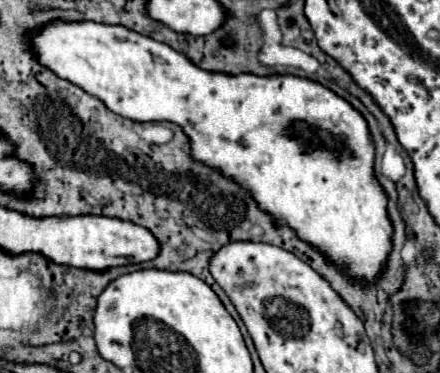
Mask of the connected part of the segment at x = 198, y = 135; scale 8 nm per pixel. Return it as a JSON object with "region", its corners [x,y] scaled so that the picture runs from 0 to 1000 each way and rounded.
{"region":[[[116,59],[75,102],[75,123],[80,123],[80,139],[84,139],[93,172],[107,172],[107,182],[116,182],[134,209],[161,214],[166,225],[184,231],[193,247],[234,268],[252,300],[261,300],[280,316],[293,316],[302,327],[393,327],[393,332],[402,332],[420,354],[420,365],[430,370],[439,429],[448,429],[475,450],[498,456],[507,472],[525,477],[548,504],[557,504],[575,525],[575,536],[584,542],[589,563],[607,568],[620,590],[648,590],[652,606],[680,633],[680,643],[698,649],[707,665],[730,676],[793,751],[825,761],[825,756],[857,756],[870,740],[870,724],[875,724],[875,713],[884,702],[884,681],[889,681],[893,601],[880,579],[884,531],[852,472],[852,386],[848,386],[848,370],[843,370],[843,354],[839,354],[839,338],[834,338],[834,322],[825,316],[825,306],[816,295],[807,295],[784,263],[766,257],[757,241],[739,236],[725,220],[711,220],[702,209],[680,209],[680,204],[661,204],[661,198],[580,204],[580,198],[552,193],[552,198],[530,204],[530,198],[461,188],[448,172],[439,172],[425,150],[393,134],[389,123],[380,123],[370,113],[352,113],[339,97],[298,86],[293,75],[280,75],[280,70],[243,70],[243,64],[216,64],[216,59]]]}

